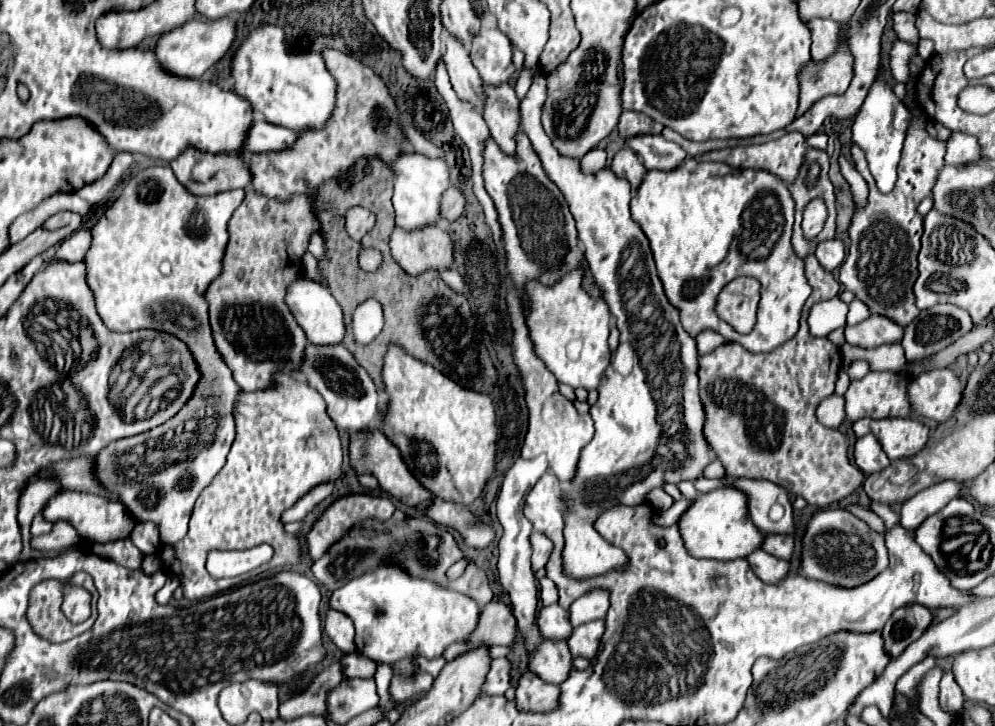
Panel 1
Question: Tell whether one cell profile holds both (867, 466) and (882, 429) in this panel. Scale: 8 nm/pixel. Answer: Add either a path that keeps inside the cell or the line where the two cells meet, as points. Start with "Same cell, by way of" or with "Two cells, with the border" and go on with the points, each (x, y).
Two cells, with the border (857, 439), (863, 438), (866, 434), (873, 434), (891, 461)

